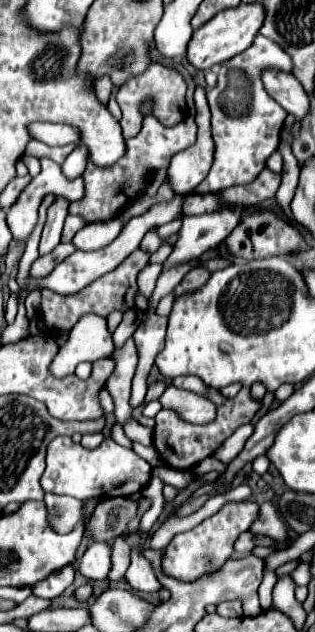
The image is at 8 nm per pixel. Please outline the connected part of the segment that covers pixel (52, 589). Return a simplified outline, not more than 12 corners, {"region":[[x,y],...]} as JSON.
{"region":[[61,568],[33,586],[33,594],[53,600],[71,584],[75,572]]}

